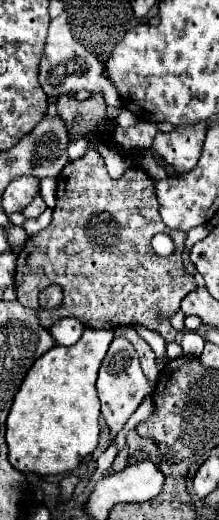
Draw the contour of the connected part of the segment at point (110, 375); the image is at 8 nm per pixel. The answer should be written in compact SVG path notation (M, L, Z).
M114 337L112 345L110 345L110 349L108 349L104 361L102 361L100 373L98 373L96 391L98 391L98 399L102 403L102 415L104 415L106 423L108 423L108 427L110 427L110 447L98 457L98 471L102 475L106 475L108 469L112 467L112 463L114 463L114 457L118 455L118 447L116 447L118 431L132 417L132 413L138 409L138 405L146 397L150 397L152 391L154 391L154 385L148 381L148 377L144 375L144 371L140 367L136 349L132 347L132 343L126 337Z

